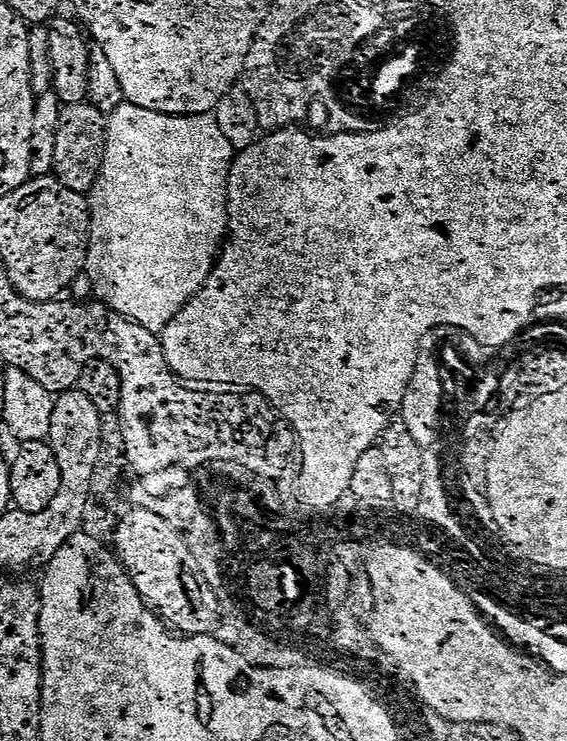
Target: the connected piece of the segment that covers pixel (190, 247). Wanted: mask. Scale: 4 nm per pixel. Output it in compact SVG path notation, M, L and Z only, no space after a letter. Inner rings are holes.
M125 102L122 106L118 106L118 110L111 113L110 123L108 126L108 154L106 157L106 163L102 173L102 188L104 184L104 265L101 266L100 272L104 275L104 284L108 287L108 297L106 297L106 303L113 312L118 312L130 318L134 322L138 322L142 326L146 326L146 330L155 332L157 334L163 333L163 328L195 298L200 292L200 287L207 282L212 276L212 271L217 271L218 261L222 256L222 249L225 247L226 241L230 236L230 224L228 228L228 171L232 168L232 152L234 152L234 146L230 142L230 138L226 138L226 134L222 134L222 126L219 119L215 115L209 114L207 116L171 116L170 114L158 114L154 110L142 110L142 106L134 106L133 104Z

